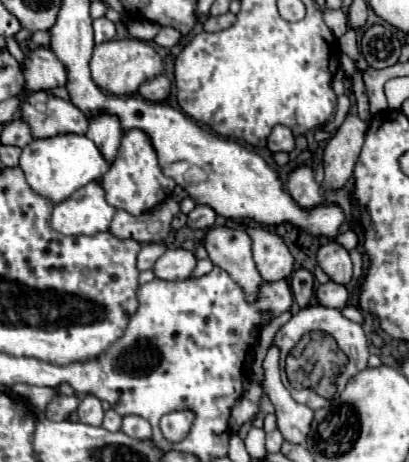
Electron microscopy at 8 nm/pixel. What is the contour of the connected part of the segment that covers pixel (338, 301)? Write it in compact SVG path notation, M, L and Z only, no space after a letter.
M329 281L325 285L319 285L315 291L317 299L321 305L325 307L335 307L335 309L343 309L347 305L349 299L349 291L345 285L339 285L335 281Z

